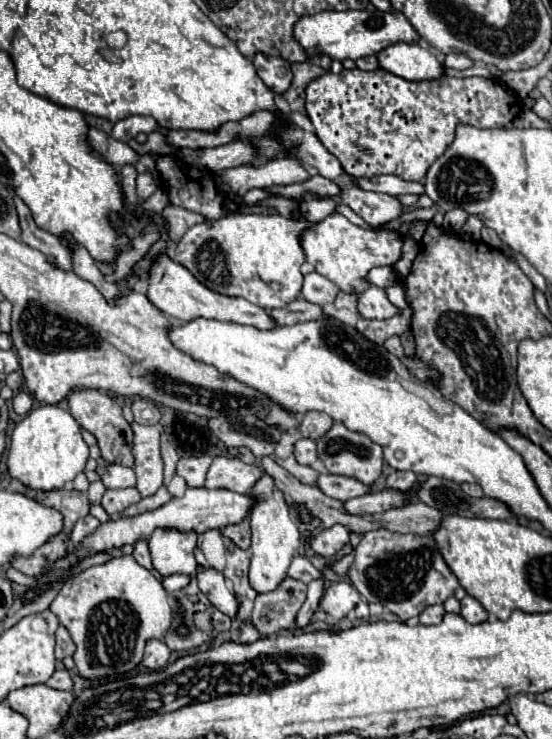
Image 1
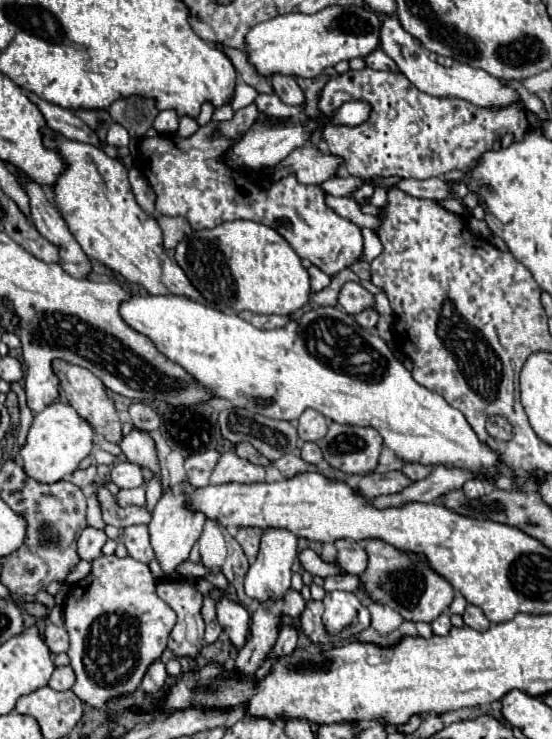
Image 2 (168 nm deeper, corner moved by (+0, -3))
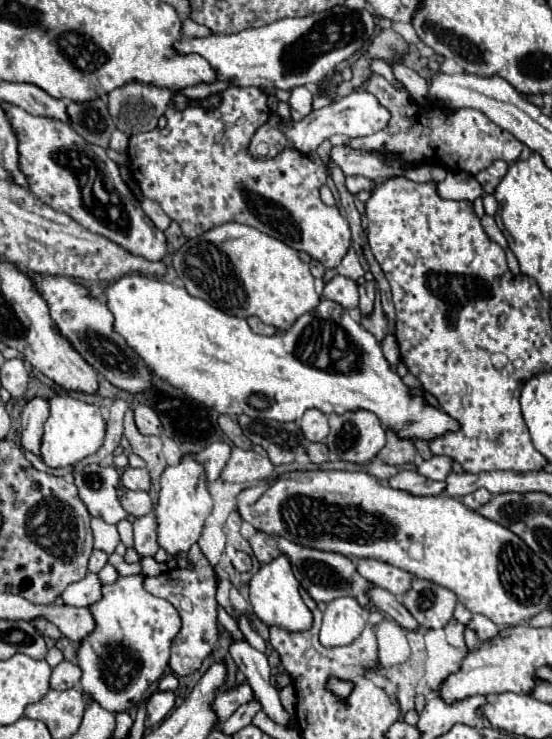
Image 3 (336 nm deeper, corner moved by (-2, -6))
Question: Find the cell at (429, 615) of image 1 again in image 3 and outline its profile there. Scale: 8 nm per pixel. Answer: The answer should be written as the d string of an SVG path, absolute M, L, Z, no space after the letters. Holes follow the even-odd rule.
M453 619L453 621L449 621L449 623L445 625L447 641L449 641L453 647L465 647L463 633L465 633L465 625L463 625L463 623L457 623L455 619Z

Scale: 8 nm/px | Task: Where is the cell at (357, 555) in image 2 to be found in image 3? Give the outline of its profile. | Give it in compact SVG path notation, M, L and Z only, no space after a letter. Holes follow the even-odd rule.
M359 559L357 571L365 579L369 579L371 583L375 583L381 589L387 589L393 595L405 595L411 589L413 575L399 567L393 567L389 563L383 563L377 559Z

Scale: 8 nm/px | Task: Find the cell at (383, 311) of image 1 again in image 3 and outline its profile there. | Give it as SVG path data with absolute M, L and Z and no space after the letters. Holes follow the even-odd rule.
M335 275L331 281L325 283L323 287L323 297L331 299L345 309L355 309L359 305L359 293L357 293L357 283L353 279L347 279L343 275Z

